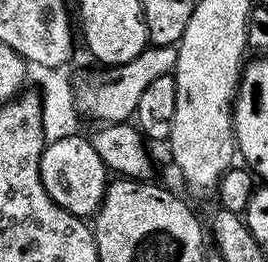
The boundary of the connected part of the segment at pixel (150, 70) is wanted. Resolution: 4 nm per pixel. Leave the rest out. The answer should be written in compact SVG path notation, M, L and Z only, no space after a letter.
M149 44L147 49L140 52L139 57L135 57L130 60L129 63L120 65L107 66L100 73L94 75L92 73L78 73L73 78L74 86L74 99L76 108L79 114L82 114L85 118L92 117L96 119L98 123L103 124L123 124L130 118L135 116L138 102L142 97L142 91L146 91L146 87L154 79L159 77L167 77L176 68L176 45L153 45Z

